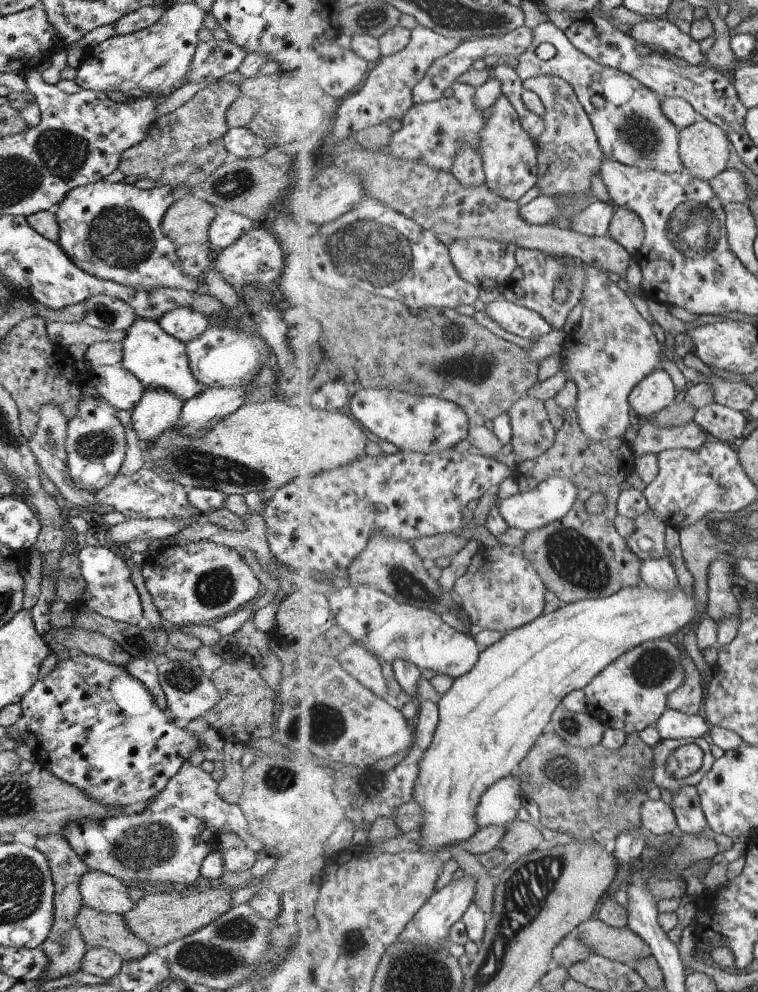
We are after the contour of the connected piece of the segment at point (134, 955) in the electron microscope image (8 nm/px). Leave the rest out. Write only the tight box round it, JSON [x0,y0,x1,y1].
[74,905,152,961]

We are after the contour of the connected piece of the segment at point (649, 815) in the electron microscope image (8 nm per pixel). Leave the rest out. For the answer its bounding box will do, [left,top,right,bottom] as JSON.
[640,800,678,836]

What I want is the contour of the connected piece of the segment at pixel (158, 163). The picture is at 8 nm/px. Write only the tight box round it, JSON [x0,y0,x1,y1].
[119,80,238,190]

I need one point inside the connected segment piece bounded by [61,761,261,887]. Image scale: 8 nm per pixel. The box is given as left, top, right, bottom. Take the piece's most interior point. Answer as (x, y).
(167, 840)

